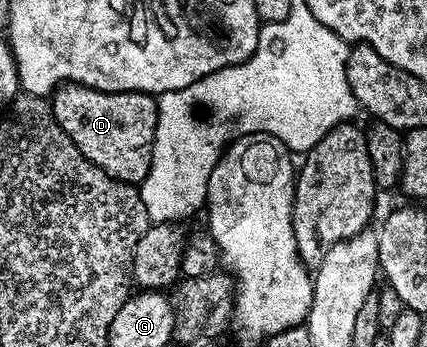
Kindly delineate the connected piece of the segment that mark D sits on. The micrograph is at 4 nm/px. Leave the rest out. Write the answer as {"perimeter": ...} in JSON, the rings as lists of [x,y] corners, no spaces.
{"perimeter":[[[67,84],[52,95],[55,120],[88,161],[121,182],[141,184],[152,164],[152,148],[158,123],[155,95],[140,92],[104,92]]]}

